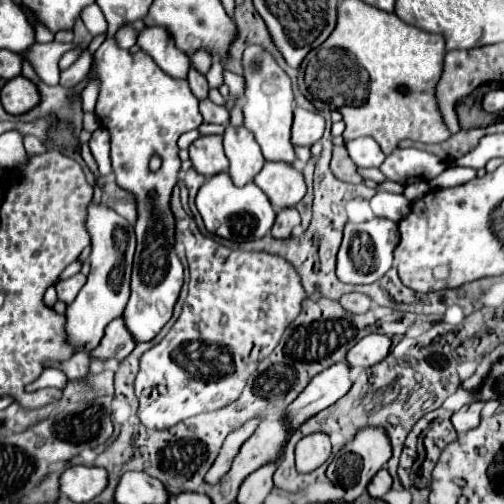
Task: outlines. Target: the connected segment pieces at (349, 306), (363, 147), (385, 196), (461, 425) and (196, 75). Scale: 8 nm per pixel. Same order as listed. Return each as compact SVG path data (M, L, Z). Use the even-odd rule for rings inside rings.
M346 293L340 297L340 305L346 307L348 313L366 313L372 307L372 299L362 293Z
M370 137L352 139L352 141L346 143L346 147L348 147L348 153L350 153L352 161L358 167L380 167L380 163L386 159L380 145Z
M378 191L370 199L370 207L376 217L386 217L396 223L410 213L410 201L404 195L386 193L386 191Z
M474 399L472 403L466 403L462 409L458 409L458 411L452 415L452 425L454 425L454 429L456 429L458 433L466 433L466 431L478 427L482 407L484 407L484 401Z
M190 63L190 75L188 75L188 83L190 83L190 87L192 87L192 91L196 93L196 97L198 99L204 99L206 95L208 95L208 89L210 89L210 85L208 85L208 81L206 81L206 77Z

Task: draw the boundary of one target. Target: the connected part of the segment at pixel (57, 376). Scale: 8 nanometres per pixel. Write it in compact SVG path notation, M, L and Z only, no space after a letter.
M46 369L34 383L30 383L26 387L28 393L44 389L44 387L56 387L56 389L64 389L68 385L68 377L60 371L60 369Z

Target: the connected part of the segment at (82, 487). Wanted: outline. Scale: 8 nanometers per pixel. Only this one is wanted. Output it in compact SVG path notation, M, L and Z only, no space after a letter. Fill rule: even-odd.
M68 467L60 477L60 493L74 503L88 503L108 485L108 473L102 467Z

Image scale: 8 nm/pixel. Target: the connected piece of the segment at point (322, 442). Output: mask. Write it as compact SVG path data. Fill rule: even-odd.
M314 433L298 441L296 445L296 469L310 473L318 469L332 453L332 445L326 433Z

